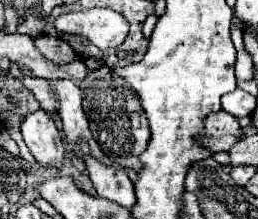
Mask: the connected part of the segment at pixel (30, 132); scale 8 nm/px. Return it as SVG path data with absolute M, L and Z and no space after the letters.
M44 110L31 112L21 122L21 134L31 154L41 166L57 168L63 162L65 146L61 140L61 132L57 130L53 118Z

